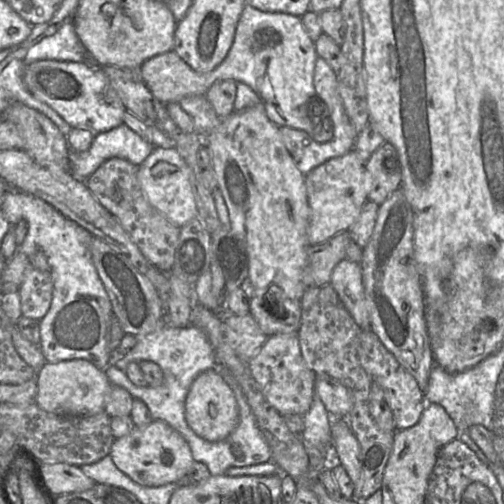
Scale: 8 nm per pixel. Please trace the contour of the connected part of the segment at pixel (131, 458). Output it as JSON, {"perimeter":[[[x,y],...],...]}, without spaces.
{"perimeter":[[[152,420],[144,427],[134,427],[131,433],[114,440],[109,456],[115,466],[141,486],[157,487],[187,476],[193,457],[183,436],[166,422]]]}

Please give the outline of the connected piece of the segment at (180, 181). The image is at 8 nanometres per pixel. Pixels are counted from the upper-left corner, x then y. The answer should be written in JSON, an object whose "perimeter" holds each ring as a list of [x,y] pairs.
{"perimeter":[[[154,147],[150,155],[138,165],[137,177],[149,203],[177,227],[182,228],[198,217],[189,169],[176,148]]]}

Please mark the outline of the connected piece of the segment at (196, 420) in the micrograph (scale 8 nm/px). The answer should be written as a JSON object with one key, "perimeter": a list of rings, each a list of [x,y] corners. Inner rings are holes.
{"perimeter":[[[216,368],[200,373],[190,386],[185,400],[185,419],[200,438],[208,442],[226,439],[239,421],[239,408],[234,392]]]}

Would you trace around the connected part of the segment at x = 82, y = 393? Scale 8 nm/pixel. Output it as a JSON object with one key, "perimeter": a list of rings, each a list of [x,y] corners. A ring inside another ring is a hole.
{"perimeter":[[[84,359],[45,363],[37,371],[36,403],[42,410],[62,415],[90,416],[105,410],[112,384],[104,370]]]}

